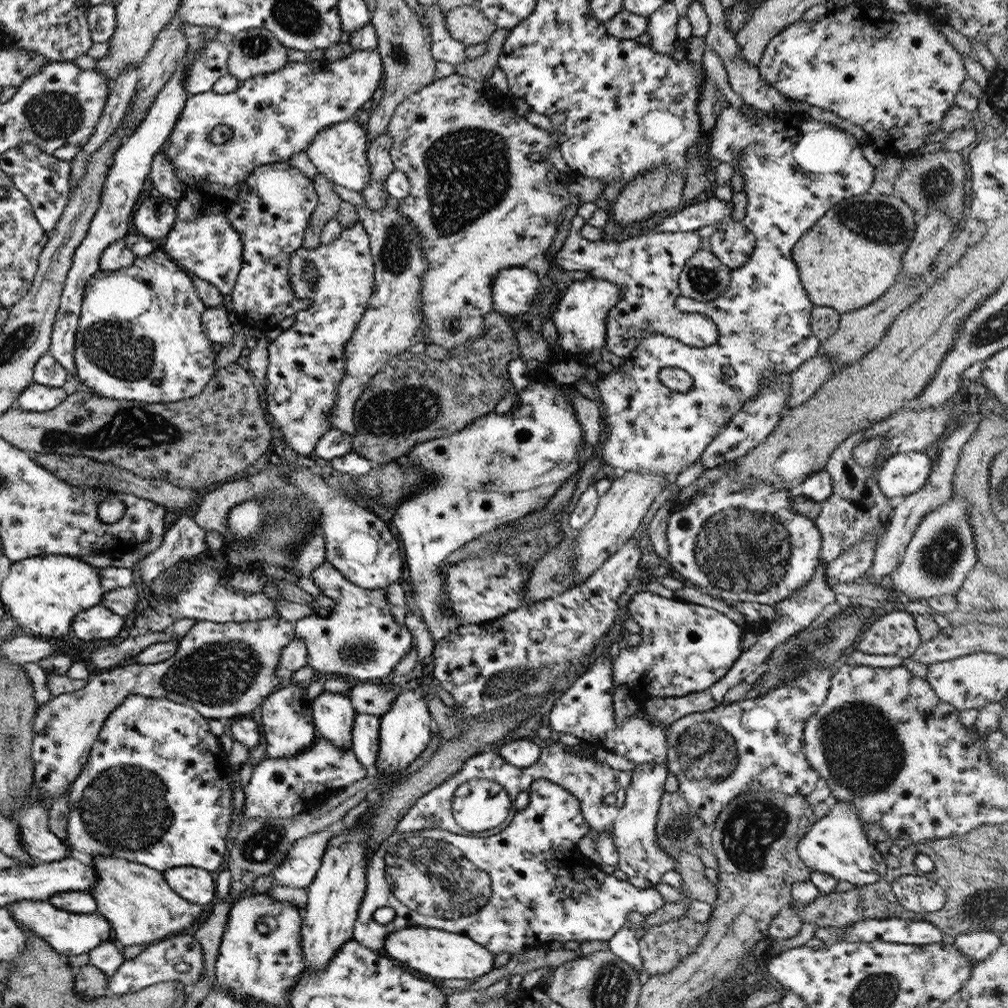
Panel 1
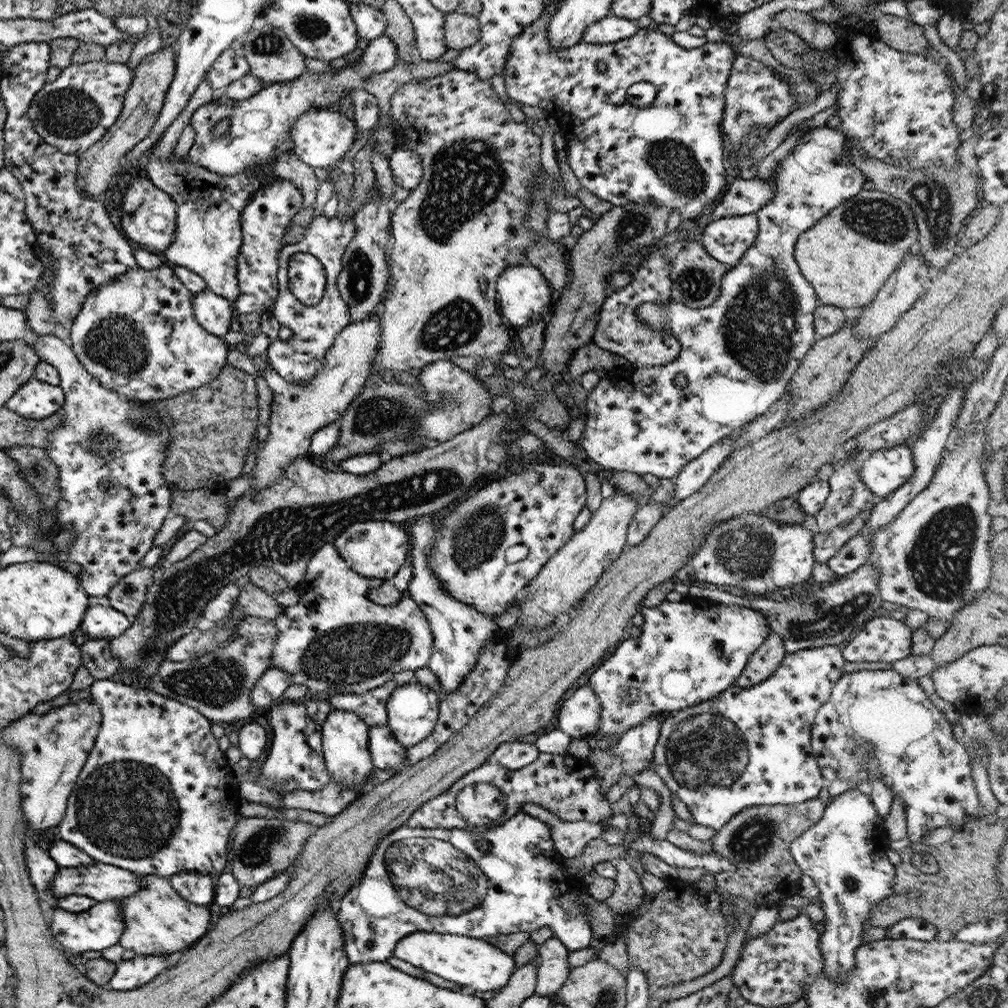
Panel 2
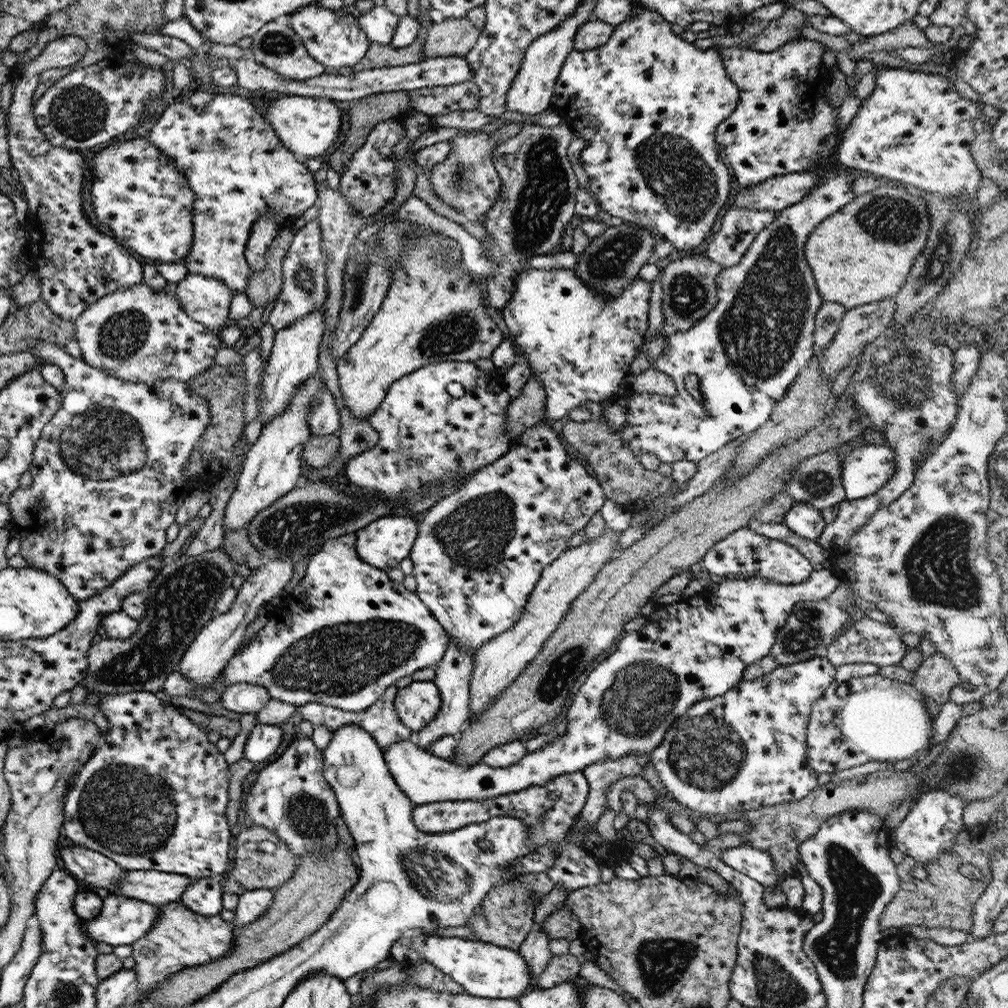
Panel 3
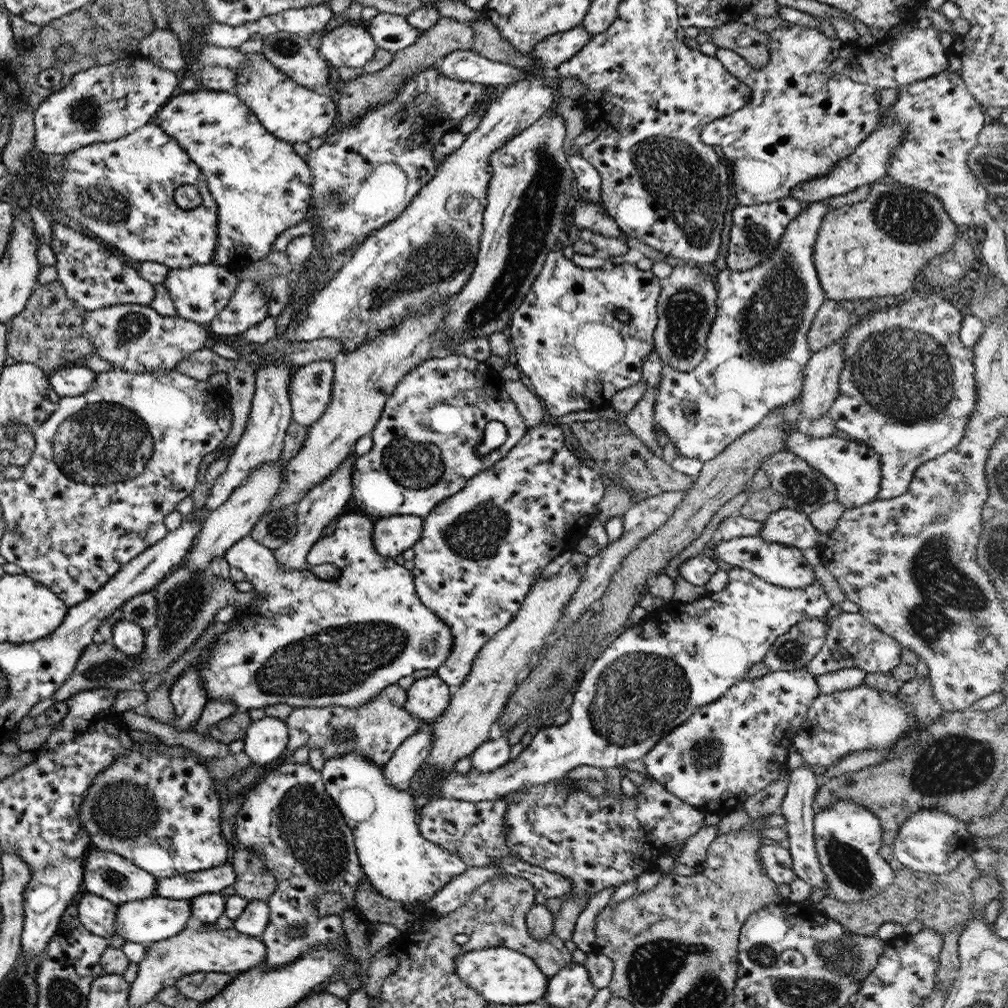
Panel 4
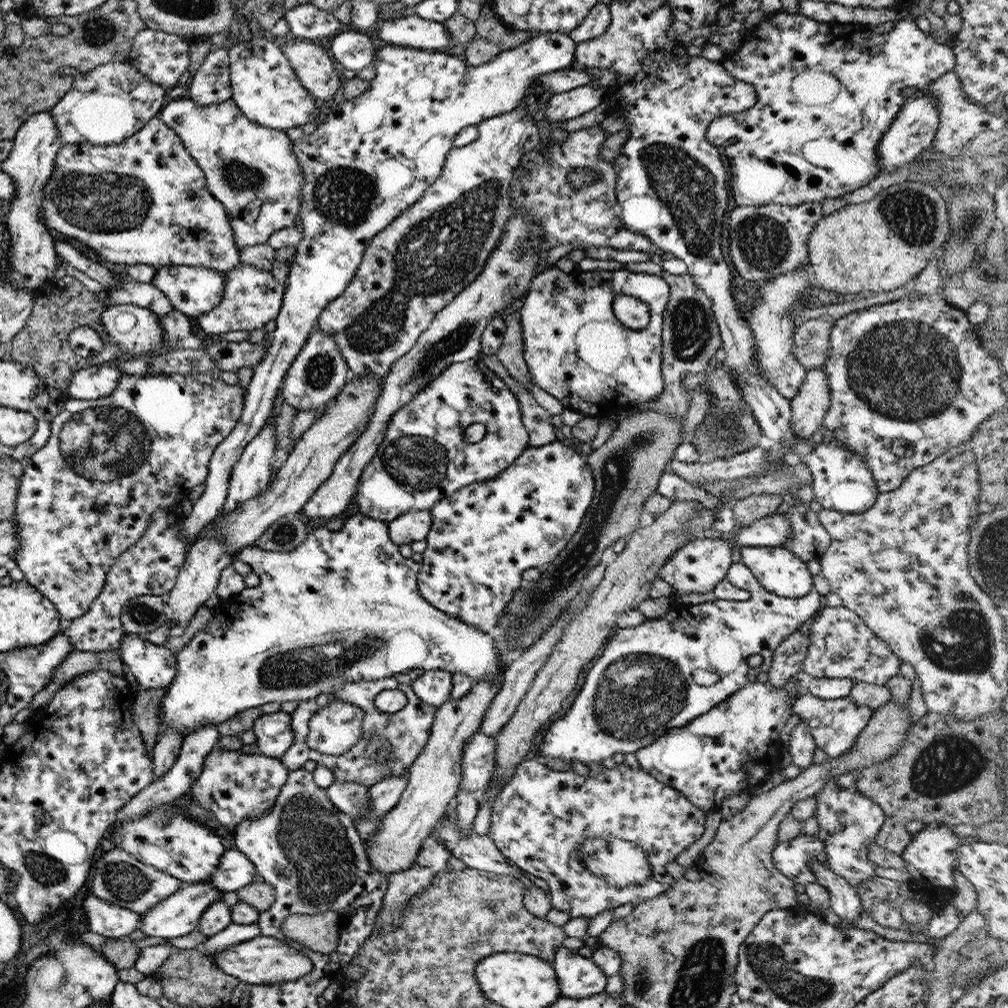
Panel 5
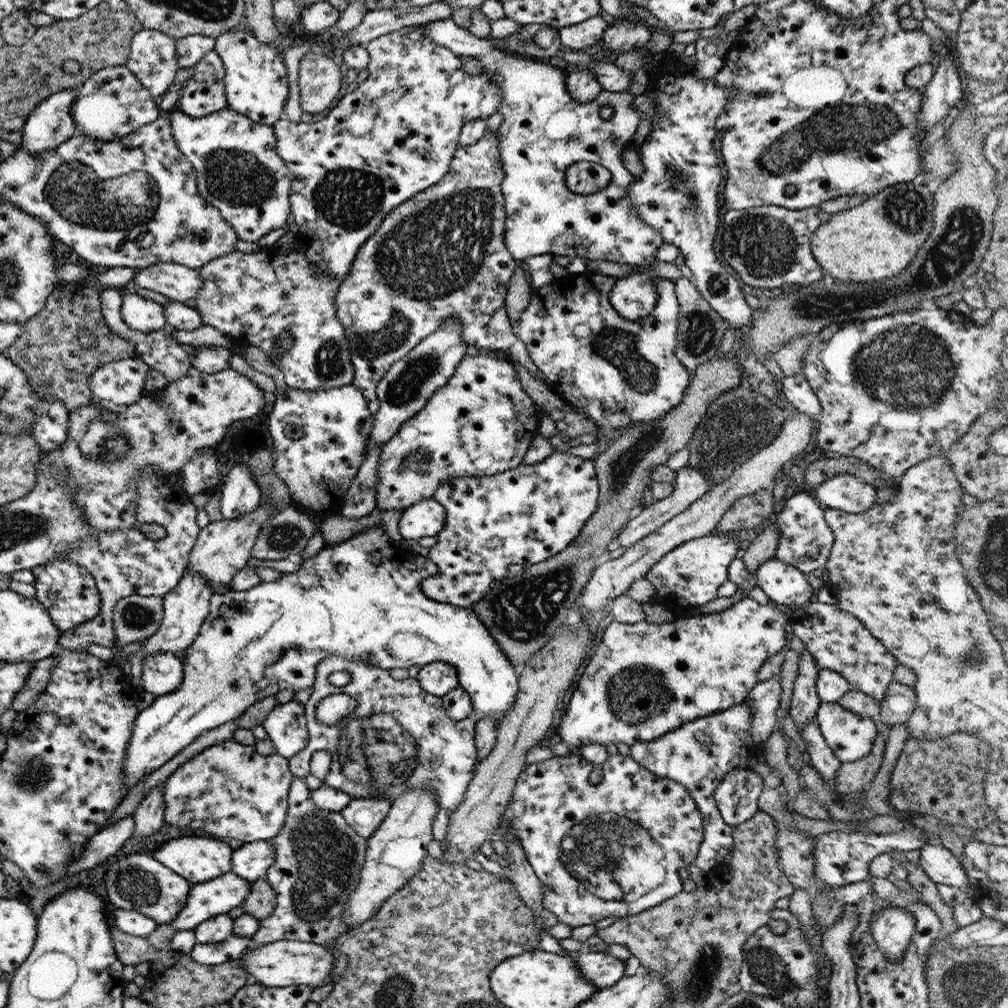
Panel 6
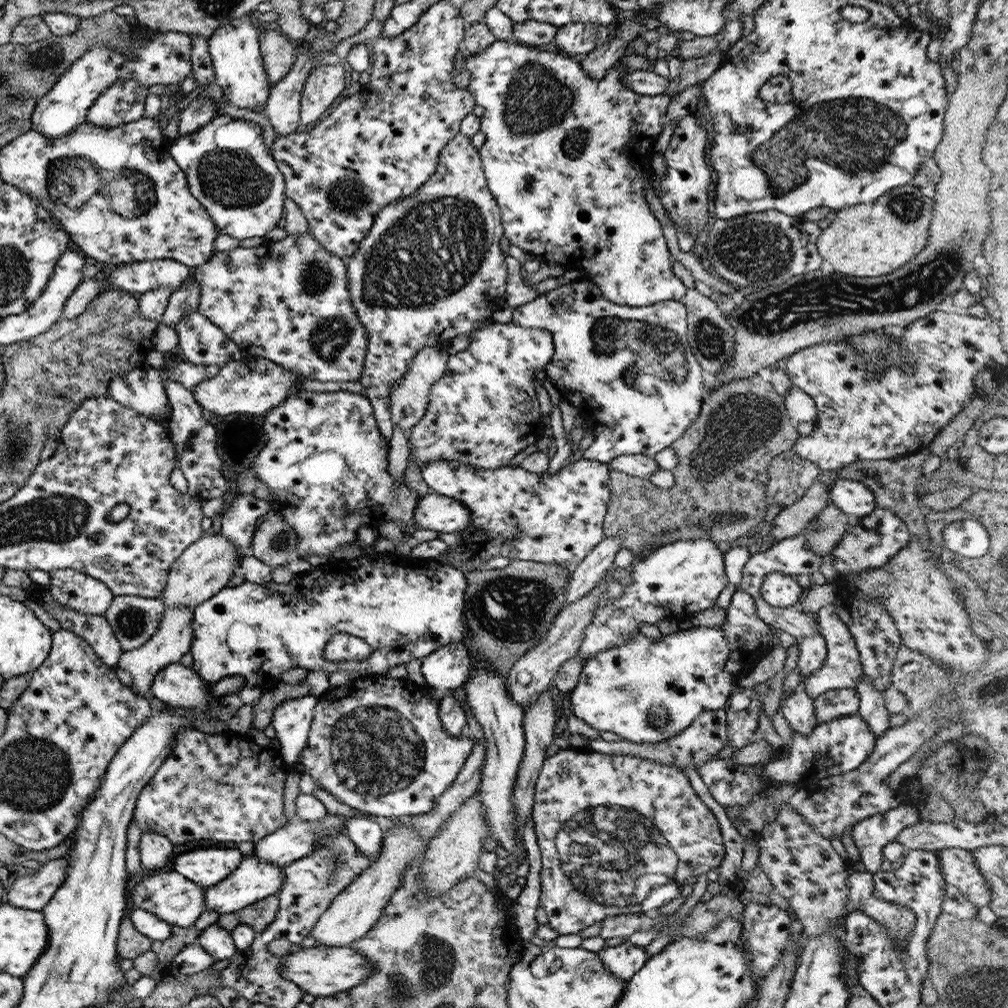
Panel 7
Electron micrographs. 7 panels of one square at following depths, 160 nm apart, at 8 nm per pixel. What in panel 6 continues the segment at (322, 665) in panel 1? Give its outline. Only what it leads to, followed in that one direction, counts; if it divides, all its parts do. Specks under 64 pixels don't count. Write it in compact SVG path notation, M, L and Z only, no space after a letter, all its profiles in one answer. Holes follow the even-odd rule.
M382 522L377 526L367 527L365 530L359 531L357 534L351 535L348 541L336 542L333 546L322 544L319 551L307 560L300 560L294 558L295 563L299 563L301 568L295 572L283 573L277 580L271 582L263 582L248 588L247 590L240 590L239 592L230 591L223 595L213 593L209 601L209 608L207 616L201 622L198 633L191 641L191 644L184 648L184 655L181 660L182 664L182 679L179 686L176 686L170 693L156 696L150 706L147 706L141 713L135 717L131 736L129 737L129 744L126 748L126 755L124 756L124 766L122 766L122 773L124 774L124 795L127 791L135 785L139 778L143 775L154 771L159 768L167 759L177 754L182 748L185 748L194 738L197 738L201 733L211 730L216 726L221 726L225 722L234 720L239 717L243 712L252 706L254 702L265 698L266 696L274 696L280 690L290 688L293 692L299 692L310 688L313 684L314 676L316 675L316 668L319 662L323 660L328 654L340 656L344 660L353 662L368 656L368 665L373 668L381 670L391 670L391 668L409 668L409 666L423 666L430 662L446 662L455 669L458 678L458 685L468 694L471 701L471 710L475 712L478 719L487 717L493 719L496 724L498 720L503 717L507 710L511 710L513 701L515 700L515 693L518 689L513 673L512 664L509 659L503 654L503 651L498 646L498 643L493 640L493 637L487 632L487 629L479 622L473 610L467 608L460 608L460 606L453 606L445 602L440 603L436 600L427 598L420 589L419 581L427 579L429 576L437 574L437 567L430 562L427 557L415 556L415 560L411 562L411 566L405 566L405 560L395 560L395 550L399 552L400 547L395 546L383 532Z

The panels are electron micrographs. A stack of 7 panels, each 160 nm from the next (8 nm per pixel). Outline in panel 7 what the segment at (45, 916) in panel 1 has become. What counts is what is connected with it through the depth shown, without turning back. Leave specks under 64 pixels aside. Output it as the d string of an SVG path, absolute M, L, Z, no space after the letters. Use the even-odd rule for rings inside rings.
M245 855L241 862L222 881L208 886L203 891L205 911L215 911L217 915L235 913L267 895L276 894L282 883L283 866L258 860L256 856Z

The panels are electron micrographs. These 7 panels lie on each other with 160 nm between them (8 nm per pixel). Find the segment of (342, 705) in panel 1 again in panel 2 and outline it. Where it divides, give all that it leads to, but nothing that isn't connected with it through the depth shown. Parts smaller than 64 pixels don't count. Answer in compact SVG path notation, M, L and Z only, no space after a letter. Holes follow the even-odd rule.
M345 710L330 711L320 726L324 765L331 781L336 782L341 789L361 784L365 776L374 767L369 758L367 733L368 726L361 722L355 714L345 712Z

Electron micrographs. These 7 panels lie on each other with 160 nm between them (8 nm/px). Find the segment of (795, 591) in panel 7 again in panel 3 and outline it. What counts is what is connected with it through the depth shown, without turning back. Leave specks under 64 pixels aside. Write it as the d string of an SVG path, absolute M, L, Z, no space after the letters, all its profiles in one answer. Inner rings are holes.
M746 526L730 532L727 537L708 548L701 562L707 577L718 580L731 574L741 576L741 579L759 577L781 585L795 585L807 581L813 571L809 561L793 546L758 535Z

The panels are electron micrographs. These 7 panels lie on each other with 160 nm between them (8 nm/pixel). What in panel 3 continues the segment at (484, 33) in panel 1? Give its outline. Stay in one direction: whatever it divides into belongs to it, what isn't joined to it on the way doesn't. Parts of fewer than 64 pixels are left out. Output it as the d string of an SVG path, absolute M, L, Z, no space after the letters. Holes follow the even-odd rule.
M447 18L439 24L432 23L425 32L422 44L422 55L424 59L464 56L475 44L480 30L466 18Z

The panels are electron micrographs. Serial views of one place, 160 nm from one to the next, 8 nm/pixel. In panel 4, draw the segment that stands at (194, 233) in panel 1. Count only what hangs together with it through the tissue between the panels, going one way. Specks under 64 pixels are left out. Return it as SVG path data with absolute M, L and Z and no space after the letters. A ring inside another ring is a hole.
M205 89L172 97L154 114L152 122L187 153L200 170L216 204L217 231L212 263L236 273L262 259L273 240L301 222L310 206L311 169L289 143L269 134L258 118L233 92Z

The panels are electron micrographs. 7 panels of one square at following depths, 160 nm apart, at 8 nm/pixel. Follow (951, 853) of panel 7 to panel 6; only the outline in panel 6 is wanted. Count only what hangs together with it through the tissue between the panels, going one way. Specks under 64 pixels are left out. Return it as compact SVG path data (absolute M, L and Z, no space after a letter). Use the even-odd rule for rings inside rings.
M939 843L921 845L917 865L935 884L945 884L961 890L970 887L962 865Z

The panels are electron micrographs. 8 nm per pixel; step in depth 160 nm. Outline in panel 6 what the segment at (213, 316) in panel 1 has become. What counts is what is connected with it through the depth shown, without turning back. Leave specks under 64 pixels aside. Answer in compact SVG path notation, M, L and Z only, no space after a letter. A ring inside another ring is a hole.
M155 263L136 269L130 286L152 290L168 300L182 303L196 299L202 280L198 269L179 263Z

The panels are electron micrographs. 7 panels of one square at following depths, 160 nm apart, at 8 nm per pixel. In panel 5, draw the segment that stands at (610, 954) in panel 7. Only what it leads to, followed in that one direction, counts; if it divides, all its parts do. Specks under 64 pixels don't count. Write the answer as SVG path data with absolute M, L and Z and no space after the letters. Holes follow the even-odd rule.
M557 947L551 962L561 997L587 998L603 991L607 978L593 961L567 948Z

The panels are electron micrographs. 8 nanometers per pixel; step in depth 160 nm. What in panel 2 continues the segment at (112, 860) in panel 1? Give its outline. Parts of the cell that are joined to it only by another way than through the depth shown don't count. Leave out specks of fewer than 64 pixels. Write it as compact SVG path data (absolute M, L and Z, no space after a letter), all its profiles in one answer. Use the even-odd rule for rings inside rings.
M139 873L135 875L140 878L140 889L134 895L115 900L121 907L125 923L119 946L132 951L135 956L181 954L209 932L214 915L211 907L195 906L183 900L172 889L166 877Z

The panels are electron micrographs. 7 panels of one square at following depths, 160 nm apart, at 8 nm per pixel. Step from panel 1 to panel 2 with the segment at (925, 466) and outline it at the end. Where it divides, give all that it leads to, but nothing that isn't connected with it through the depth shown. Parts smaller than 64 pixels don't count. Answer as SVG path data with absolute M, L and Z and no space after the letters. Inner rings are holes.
M909 448L879 449L861 463L859 480L876 498L885 497L905 484L913 475L913 456Z

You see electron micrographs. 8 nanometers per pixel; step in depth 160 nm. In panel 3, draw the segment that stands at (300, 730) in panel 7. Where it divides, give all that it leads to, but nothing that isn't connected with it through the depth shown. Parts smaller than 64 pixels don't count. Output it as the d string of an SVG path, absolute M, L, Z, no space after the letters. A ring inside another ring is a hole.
M255 723L246 737L243 756L254 764L265 760L281 744L281 734L277 724Z

